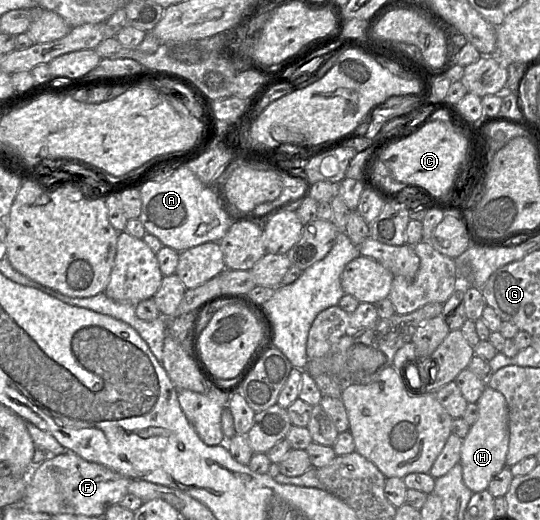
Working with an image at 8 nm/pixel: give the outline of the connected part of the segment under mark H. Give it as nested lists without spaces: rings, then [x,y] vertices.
[[[486,386],[476,404],[478,418],[463,438],[460,452],[463,482],[473,493],[486,490],[491,479],[506,466],[509,444],[508,407],[503,394]]]

